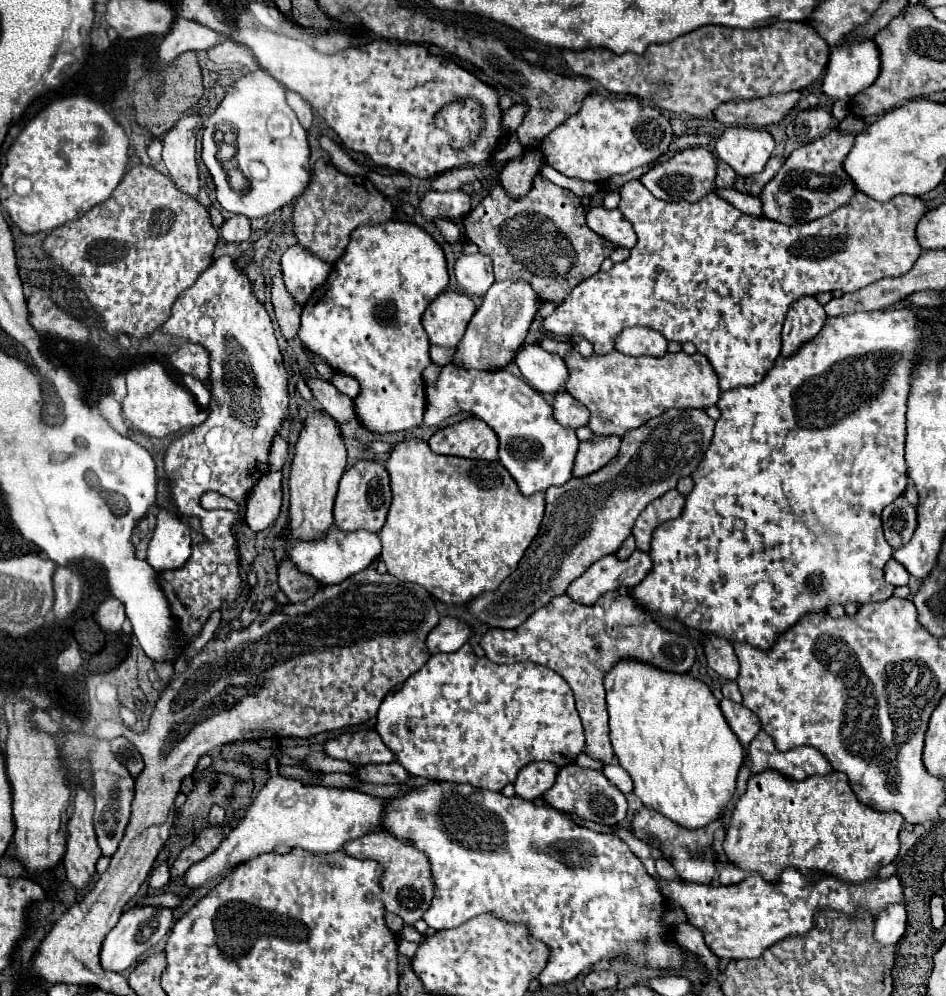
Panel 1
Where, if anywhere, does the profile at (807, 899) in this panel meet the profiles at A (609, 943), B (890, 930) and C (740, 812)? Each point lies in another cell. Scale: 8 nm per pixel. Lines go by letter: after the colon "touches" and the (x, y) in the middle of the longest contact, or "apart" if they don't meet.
A: touches (642, 865)
B: touches (887, 906)
C: touches (808, 878)

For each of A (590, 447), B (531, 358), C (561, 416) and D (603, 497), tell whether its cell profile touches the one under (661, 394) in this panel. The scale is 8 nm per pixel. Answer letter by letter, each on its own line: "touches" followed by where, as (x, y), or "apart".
A: touches (607, 436)
B: touches (567, 372)
C: touches (580, 404)
D: touches (662, 413)

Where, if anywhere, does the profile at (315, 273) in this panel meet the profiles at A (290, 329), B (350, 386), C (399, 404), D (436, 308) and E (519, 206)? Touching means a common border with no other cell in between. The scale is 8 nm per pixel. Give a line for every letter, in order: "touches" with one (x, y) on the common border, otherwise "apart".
A: touches (288, 291)
B: apart
C: touches (320, 285)
D: apart
E: apart

